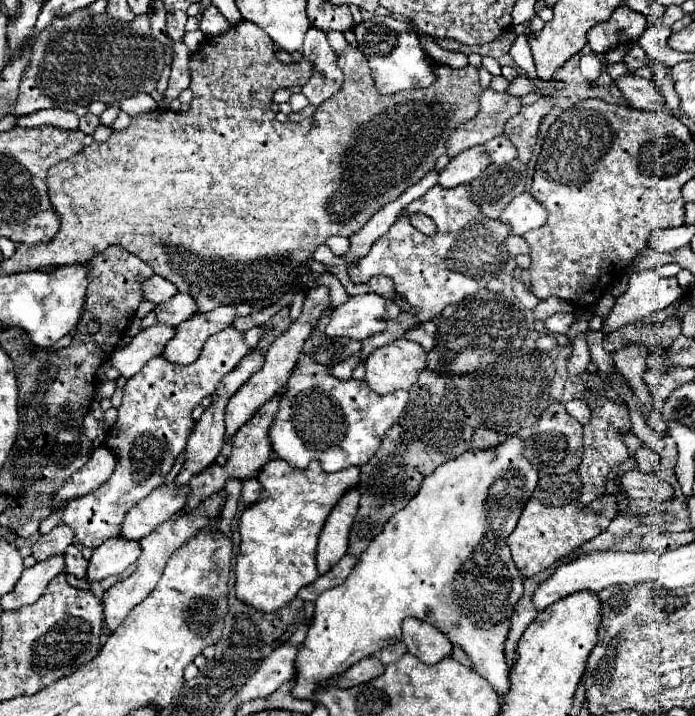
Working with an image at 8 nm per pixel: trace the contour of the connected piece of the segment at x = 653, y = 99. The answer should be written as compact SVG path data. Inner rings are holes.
M625 73L623 77L615 79L615 83L631 107L645 111L665 111L665 97L653 81Z

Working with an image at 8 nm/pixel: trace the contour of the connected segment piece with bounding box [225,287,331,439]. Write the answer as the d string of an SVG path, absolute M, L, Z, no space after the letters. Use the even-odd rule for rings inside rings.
M317 287L317 289L311 289L311 291L307 293L305 307L303 307L301 315L293 321L293 325L291 325L285 333L281 333L281 335L271 343L269 351L265 353L265 363L263 363L263 367L261 367L245 385L241 385L241 389L229 399L227 409L225 409L227 439L231 439L231 437L261 409L263 403L267 403L269 399L273 399L273 397L285 387L285 381L287 381L287 377L289 377L289 373L291 373L291 369L293 369L293 365L295 365L295 361L297 361L299 351L303 349L305 339L311 335L311 331L313 331L315 325L317 325L319 315L321 315L327 307L331 307L331 303L329 303L329 291L327 291L325 287Z

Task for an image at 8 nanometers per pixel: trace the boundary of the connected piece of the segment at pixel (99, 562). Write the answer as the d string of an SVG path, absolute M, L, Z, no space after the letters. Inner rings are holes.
M113 537L93 551L85 579L93 583L111 575L119 575L137 561L139 553L141 545L137 541L121 541L121 537Z

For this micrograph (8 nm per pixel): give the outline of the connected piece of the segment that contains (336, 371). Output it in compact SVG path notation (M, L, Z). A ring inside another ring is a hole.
M357 351L353 357L349 357L347 361L343 361L343 363L337 363L335 367L333 367L333 375L335 377L339 377L339 379L351 379L351 375L353 375L353 369L355 369L355 365L359 365L359 363L363 363L363 351Z

